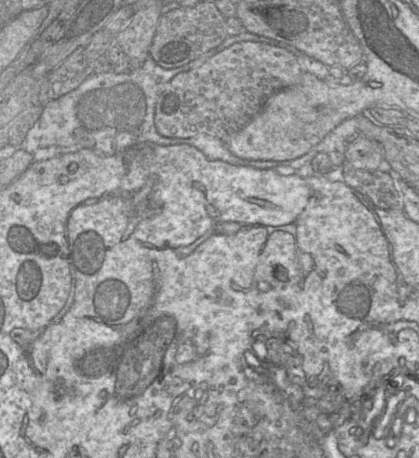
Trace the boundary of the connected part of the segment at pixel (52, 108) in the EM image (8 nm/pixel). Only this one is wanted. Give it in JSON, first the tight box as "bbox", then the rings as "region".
{"bbox":[35,31,359,169],"region":[[[244,31],[235,36],[228,36],[218,47],[178,68],[164,69],[148,56],[138,69],[128,73],[91,74],[76,89],[56,100],[49,101],[45,105],[40,118],[35,123],[41,130],[41,147],[60,146],[77,150],[86,148],[103,156],[112,156],[143,142],[153,142],[162,146],[186,144],[197,148],[209,160],[220,160],[235,166],[250,166],[259,169],[275,168],[276,166],[301,168],[305,164],[311,164],[317,153],[324,152],[329,155],[332,164],[340,168],[345,162],[345,152],[348,144],[359,133],[356,117],[342,121],[303,156],[285,161],[241,159],[232,154],[222,140],[205,134],[198,134],[190,138],[167,138],[158,133],[154,124],[154,111],[157,99],[166,84],[177,74],[201,66],[218,52],[242,41],[261,42],[285,49],[297,58],[304,72],[309,72],[321,80],[325,80],[327,76],[328,66],[307,56],[295,47],[285,42]]]}

